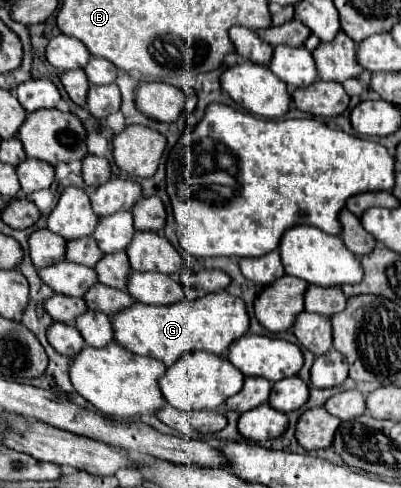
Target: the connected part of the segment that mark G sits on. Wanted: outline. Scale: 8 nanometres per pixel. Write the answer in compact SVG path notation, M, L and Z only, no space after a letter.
M224 290L194 300L186 298L166 306L146 306L134 302L132 306L116 312L110 322L114 328L114 340L118 344L138 356L156 358L166 366L172 366L182 354L190 350L206 350L222 356L226 354L230 342L246 334L250 326L244 300L230 296Z

